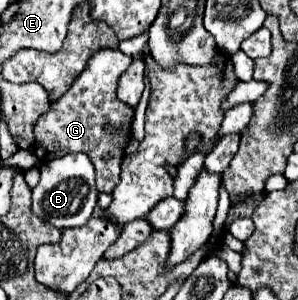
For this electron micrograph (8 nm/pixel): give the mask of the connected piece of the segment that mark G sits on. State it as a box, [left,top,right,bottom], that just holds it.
[33,47,133,193]

